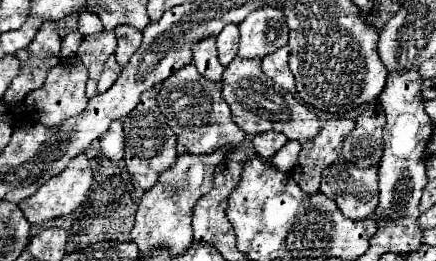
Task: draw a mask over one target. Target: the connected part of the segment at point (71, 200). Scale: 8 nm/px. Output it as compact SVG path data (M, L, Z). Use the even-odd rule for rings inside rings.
M81 153L67 165L65 171L51 177L35 195L21 201L19 207L21 207L21 211L23 211L23 215L27 217L29 223L43 223L43 221L49 221L49 219L55 219L55 217L69 215L77 207L83 207L83 203L89 201L89 193L93 193L93 187L95 187L95 173L89 165L89 159Z

